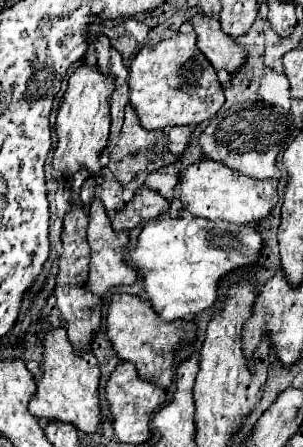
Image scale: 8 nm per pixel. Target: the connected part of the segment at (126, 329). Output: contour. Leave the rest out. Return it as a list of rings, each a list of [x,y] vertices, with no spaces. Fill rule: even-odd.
[[[115,293],[107,309],[105,331],[119,359],[131,361],[137,367],[137,373],[143,381],[149,381],[167,389],[173,377],[173,351],[177,347],[183,347],[185,341],[191,341],[197,329],[191,321],[185,321],[185,319],[181,321],[157,319],[155,311],[149,307],[145,299],[139,299],[127,293]],[[173,333],[175,333],[175,347],[173,347]]]

